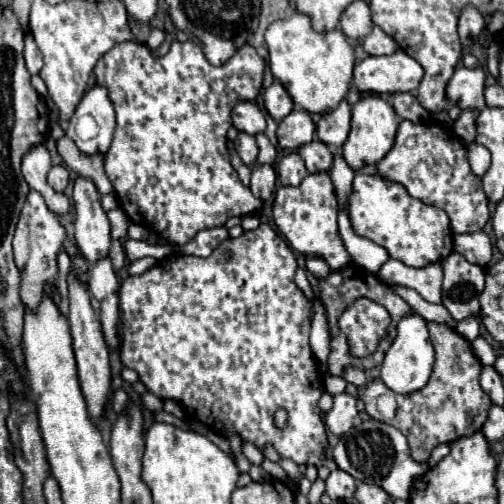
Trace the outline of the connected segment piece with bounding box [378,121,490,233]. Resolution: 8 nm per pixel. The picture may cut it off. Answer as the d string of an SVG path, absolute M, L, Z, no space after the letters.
M402 121L396 133L396 143L378 163L378 171L384 179L404 185L414 199L446 211L454 233L480 231L490 219L488 199L482 191L482 181L470 169L464 143L454 135L450 127L444 127L438 121Z

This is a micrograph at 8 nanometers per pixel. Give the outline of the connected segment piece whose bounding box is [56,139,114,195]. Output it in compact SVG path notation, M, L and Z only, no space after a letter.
M58 139L56 145L58 145L58 153L62 155L64 163L72 171L76 171L78 177L90 179L100 195L114 193L114 187L112 187L110 179L104 173L104 157L84 157L76 149L76 145L74 145L72 139Z

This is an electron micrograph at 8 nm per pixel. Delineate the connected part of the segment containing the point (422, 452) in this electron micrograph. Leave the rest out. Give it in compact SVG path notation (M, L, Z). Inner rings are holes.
M428 323L428 331L430 331L432 345L436 349L436 363L434 363L432 377L430 377L428 385L420 391L412 393L412 397L396 395L400 423L392 423L406 435L412 457L418 463L424 463L436 445L450 443L450 441L456 441L460 437L480 431L488 417L488 409L492 405L492 401L480 387L482 365L480 365L480 361L474 359L470 343L464 341L464 337L460 337L460 333L456 333L454 329L440 325L440 323ZM472 409L474 409L474 426Z

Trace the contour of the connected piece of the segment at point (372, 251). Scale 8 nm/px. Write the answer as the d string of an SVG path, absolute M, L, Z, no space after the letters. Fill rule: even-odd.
M348 211L338 213L338 227L340 227L340 237L344 241L344 247L348 249L352 261L358 267L368 269L370 273L378 273L380 267L390 259L388 251L352 231L352 225L348 221Z

